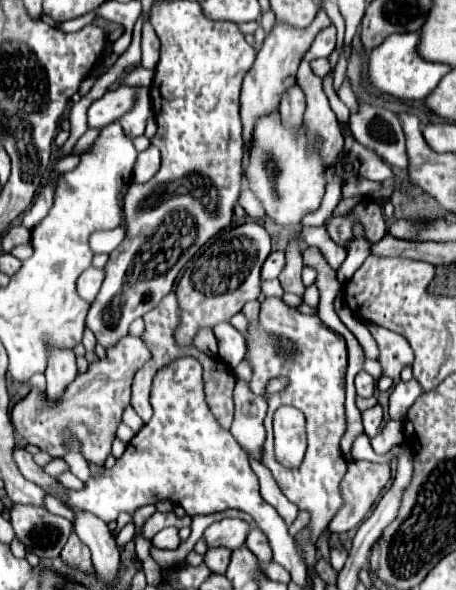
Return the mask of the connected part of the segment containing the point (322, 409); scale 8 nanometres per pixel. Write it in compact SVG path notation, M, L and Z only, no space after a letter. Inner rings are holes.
M266 297L262 301L260 313L258 313L258 321L248 323L246 329L246 345L248 345L248 353L246 359L252 367L252 381L250 381L250 389L256 395L266 397L268 403L268 415L264 419L264 427L266 427L266 443L264 443L264 459L262 463L272 471L278 487L282 489L282 493L298 505L298 509L306 509L312 515L312 521L308 523L308 527L314 533L314 541L316 537L324 531L324 527L328 527L330 519L334 517L334 513L342 507L342 497L340 497L340 481L346 475L346 461L342 457L340 451L340 439L344 437L348 423L346 423L346 411L344 411L344 379L346 379L346 363L348 363L348 353L346 353L346 341L340 333L334 333L330 327L322 325L320 317L312 317L312 315L304 315L298 309L286 305L282 299L278 297ZM274 377L286 377L288 385L284 391L280 391L278 395L268 395L266 387L268 381ZM280 405L292 405L296 409L300 409L306 415L308 421L308 451L304 455L304 469L286 469L284 465L280 465L276 461L274 455L274 439L272 439L272 415Z

